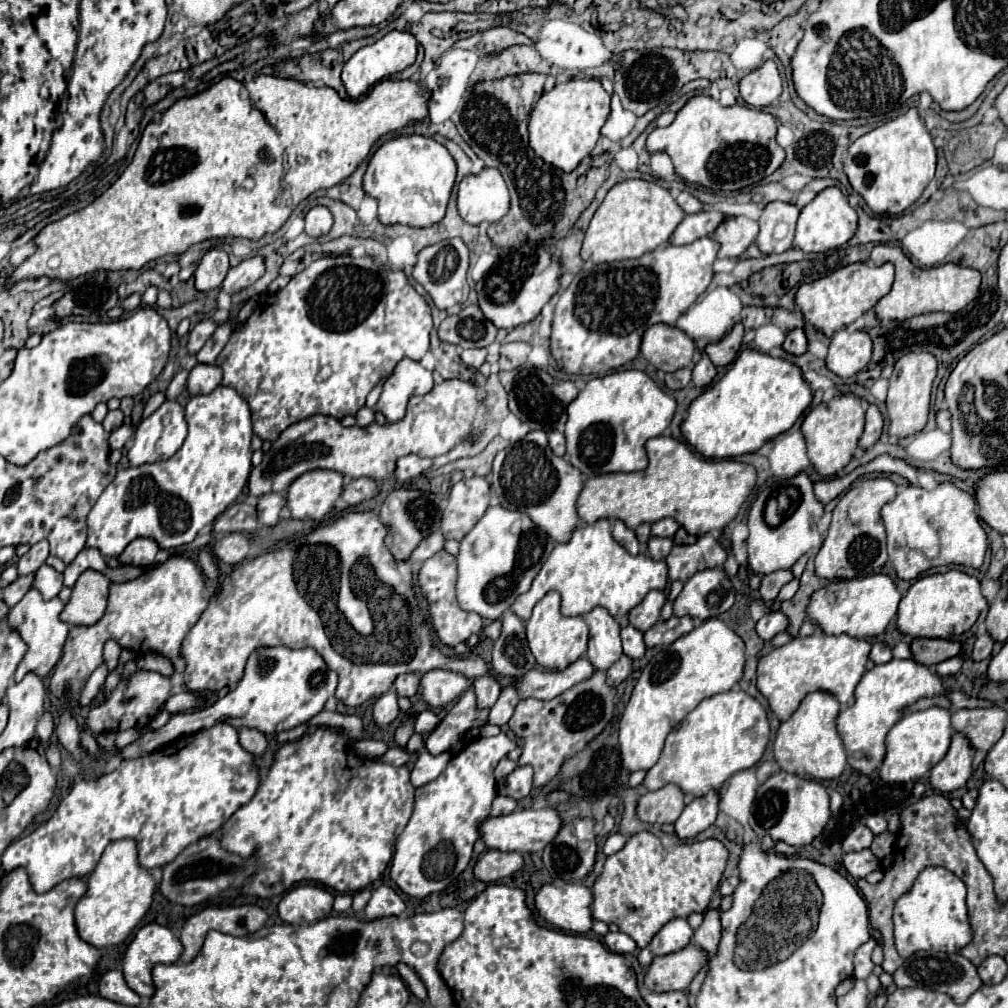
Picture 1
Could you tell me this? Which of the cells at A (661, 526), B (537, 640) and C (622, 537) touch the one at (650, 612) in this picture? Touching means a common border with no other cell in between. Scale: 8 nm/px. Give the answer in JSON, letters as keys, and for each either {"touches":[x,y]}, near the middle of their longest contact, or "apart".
{"A":"apart","B":"apart","C":"apart"}

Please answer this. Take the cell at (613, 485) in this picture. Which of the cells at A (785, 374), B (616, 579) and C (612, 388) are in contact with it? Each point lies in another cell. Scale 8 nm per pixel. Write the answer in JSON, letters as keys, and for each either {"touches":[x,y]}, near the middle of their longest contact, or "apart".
{"A":{"touches":[703,455]},"B":{"touches":[597,520]},"C":{"touches":[634,470]}}

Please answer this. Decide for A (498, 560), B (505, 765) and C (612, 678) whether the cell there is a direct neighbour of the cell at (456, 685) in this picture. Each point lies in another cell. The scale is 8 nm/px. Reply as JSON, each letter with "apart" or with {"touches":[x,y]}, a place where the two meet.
{"A":"apart","B":"apart","C":"apart"}

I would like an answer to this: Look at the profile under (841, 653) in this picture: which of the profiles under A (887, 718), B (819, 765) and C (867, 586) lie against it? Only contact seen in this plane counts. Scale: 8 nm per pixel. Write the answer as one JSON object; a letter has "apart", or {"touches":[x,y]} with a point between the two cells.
{"A":{"touches":[853,691]},"B":{"touches":[812,692]},"C":{"touches":[846,634]}}

